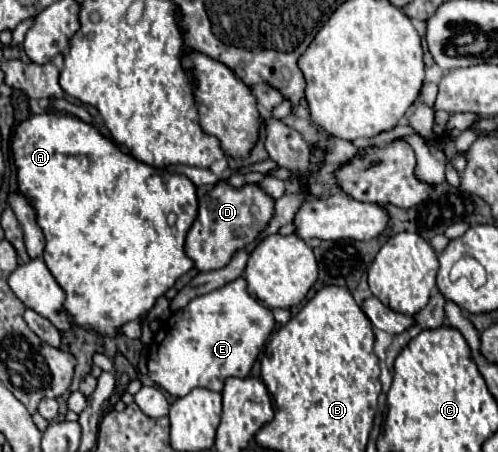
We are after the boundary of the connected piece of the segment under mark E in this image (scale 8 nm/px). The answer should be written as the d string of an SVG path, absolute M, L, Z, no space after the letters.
M238 277L232 283L226 283L224 287L216 289L212 293L192 299L184 309L172 313L168 317L168 321L164 323L164 329L160 325L160 329L154 333L154 339L149 346L148 376L158 387L162 387L164 391L168 391L174 397L184 397L196 387L222 391L224 381L228 377L248 377L250 375L250 369L252 369L260 349L264 347L266 339L270 337L274 325L276 325L276 321L274 321L272 311L268 307L260 305L254 297L250 297L246 291L244 277Z

